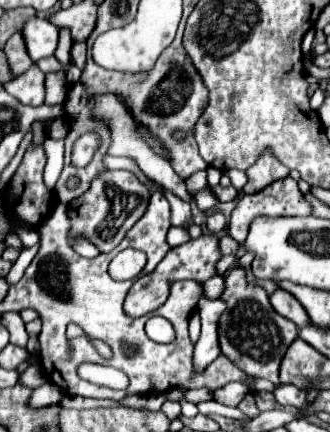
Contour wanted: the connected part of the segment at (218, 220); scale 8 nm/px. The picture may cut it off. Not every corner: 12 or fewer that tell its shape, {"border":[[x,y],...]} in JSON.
{"border":[[220,212],[208,216],[208,232],[220,232],[226,224]]}

